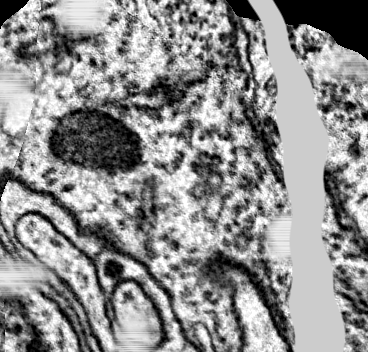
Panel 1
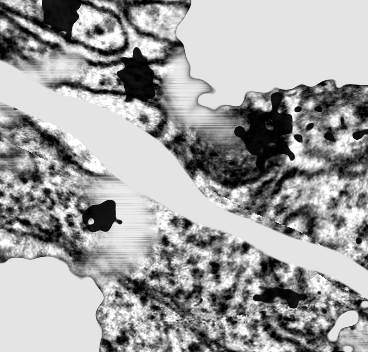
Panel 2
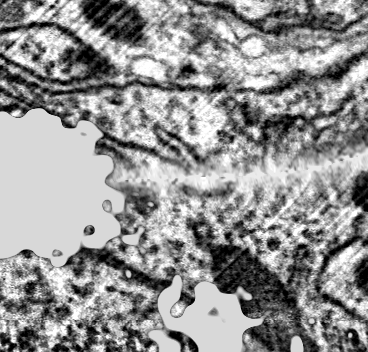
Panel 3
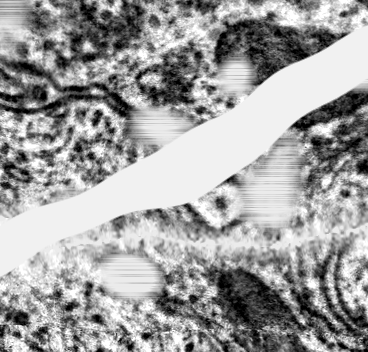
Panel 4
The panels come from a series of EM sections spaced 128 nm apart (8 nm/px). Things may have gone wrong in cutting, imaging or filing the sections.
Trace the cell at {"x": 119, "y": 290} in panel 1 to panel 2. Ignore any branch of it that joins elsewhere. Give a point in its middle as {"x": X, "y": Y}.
{"x": 103, "y": 32}

